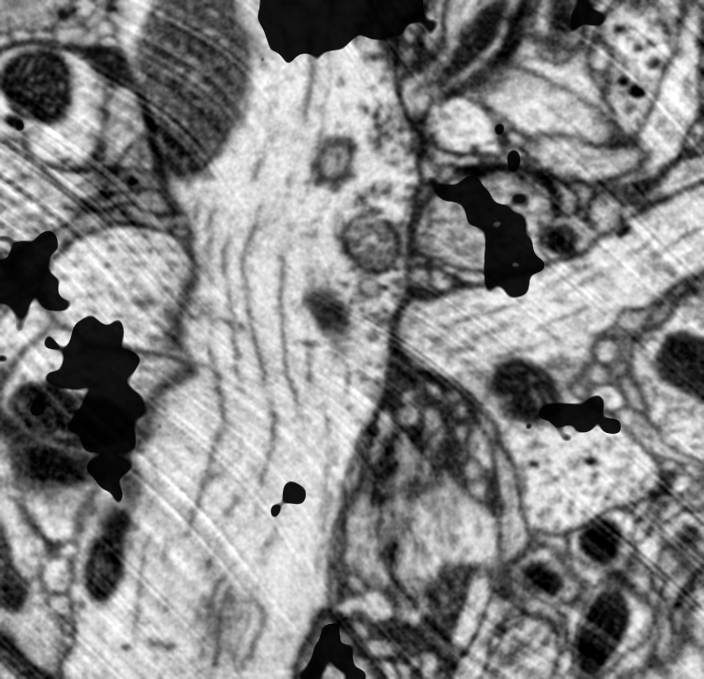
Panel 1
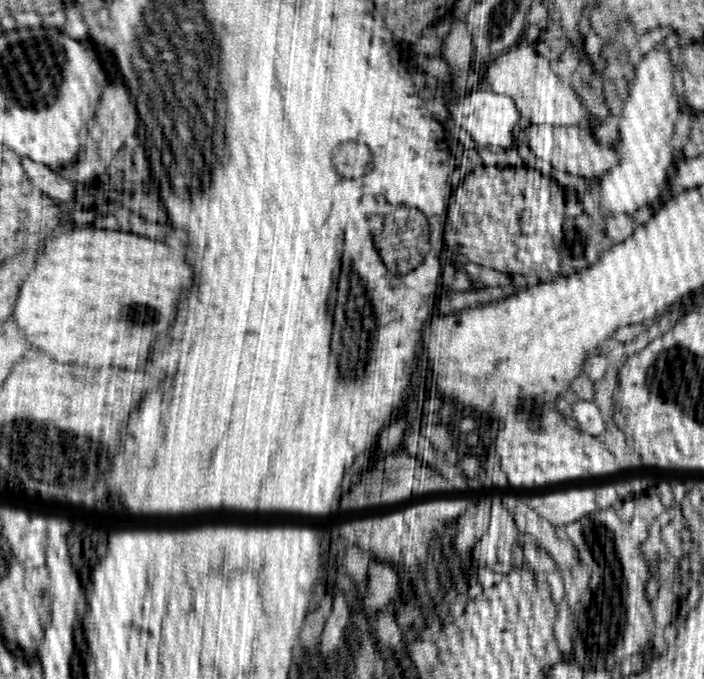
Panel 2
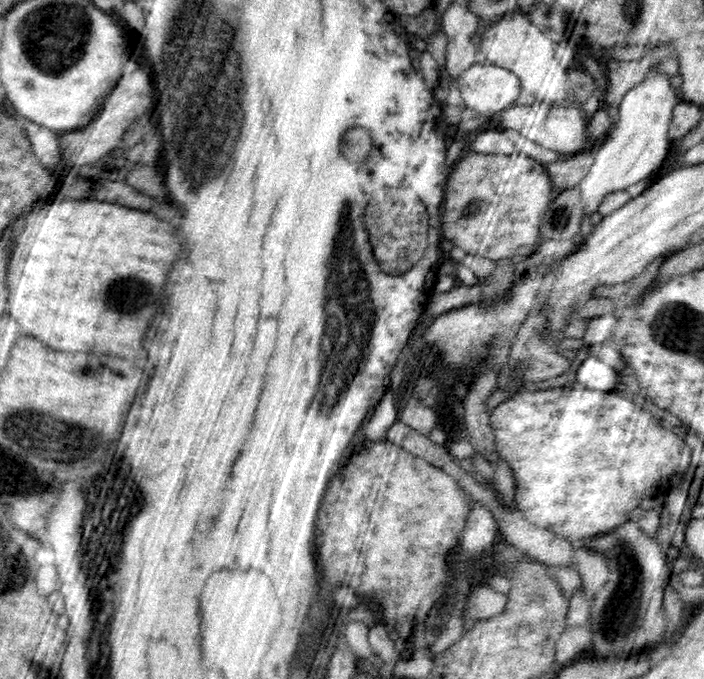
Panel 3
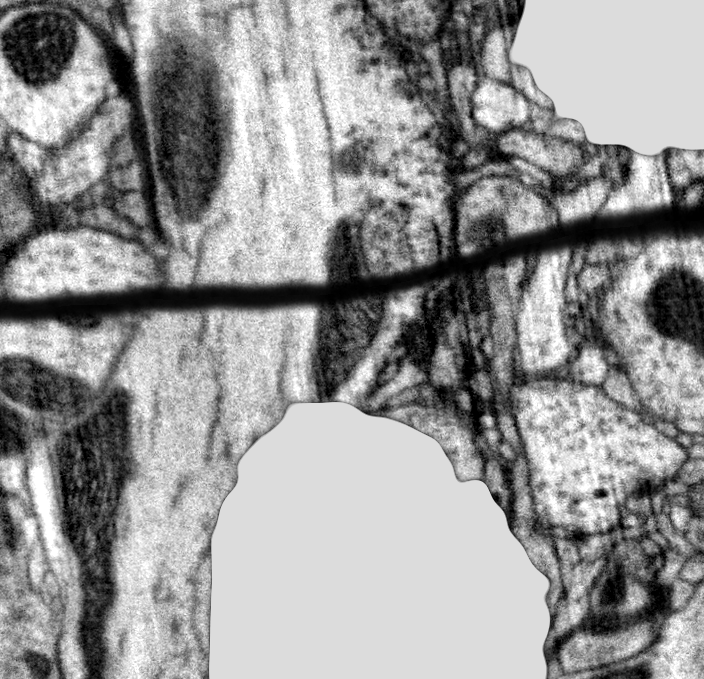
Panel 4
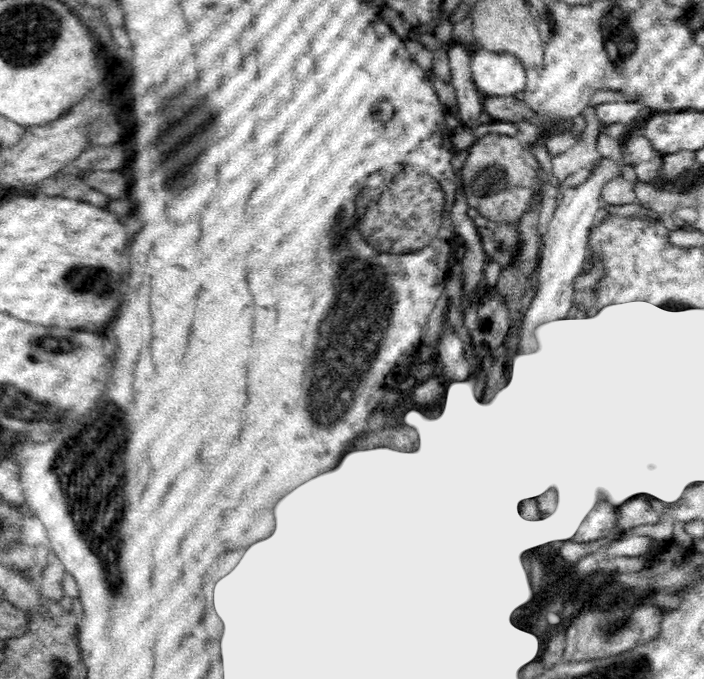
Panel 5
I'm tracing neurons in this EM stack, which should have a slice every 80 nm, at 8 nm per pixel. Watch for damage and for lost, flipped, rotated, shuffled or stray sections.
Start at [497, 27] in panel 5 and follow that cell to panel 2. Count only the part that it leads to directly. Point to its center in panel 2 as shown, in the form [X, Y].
[517, 73]

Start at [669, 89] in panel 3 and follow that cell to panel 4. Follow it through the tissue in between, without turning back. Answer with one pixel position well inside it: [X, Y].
[542, 342]

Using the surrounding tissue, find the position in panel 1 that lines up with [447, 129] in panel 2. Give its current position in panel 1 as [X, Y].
[426, 127]

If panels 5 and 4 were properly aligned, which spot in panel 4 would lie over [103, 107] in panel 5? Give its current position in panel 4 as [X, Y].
[115, 115]

